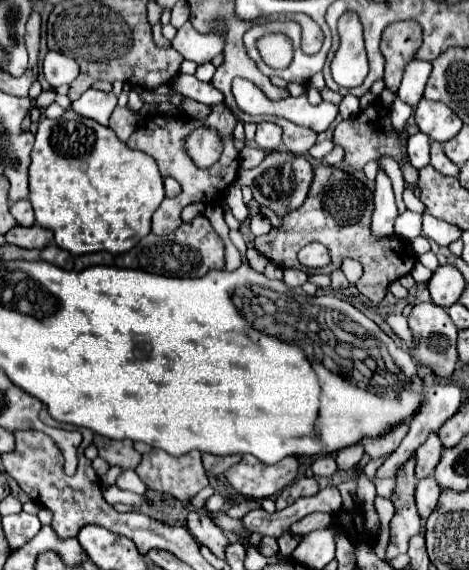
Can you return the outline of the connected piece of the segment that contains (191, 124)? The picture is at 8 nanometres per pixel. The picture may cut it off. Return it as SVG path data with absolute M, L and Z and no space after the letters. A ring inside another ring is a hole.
M223 103L211 105L211 113L205 119L167 119L161 113L153 113L153 115L147 115L145 119L141 119L139 127L135 129L135 133L127 139L127 145L131 145L133 149L139 149L139 151L151 155L157 161L161 175L173 177L181 185L181 193L175 199L163 199L161 207L155 211L155 215L153 215L153 233L155 235L175 233L179 229L179 225L181 225L179 213L181 213L181 209L185 205L191 205L191 203L213 203L213 201L219 199L221 193L225 193L225 189L229 185L235 183L237 171L239 171L239 151L237 151L235 141L233 141L235 125L237 125L235 115ZM199 125L213 125L213 127L217 127L221 137L223 137L223 143L225 143L225 151L223 151L221 159L209 169L197 169L193 165L193 161L185 155L185 149L183 149L183 139Z

